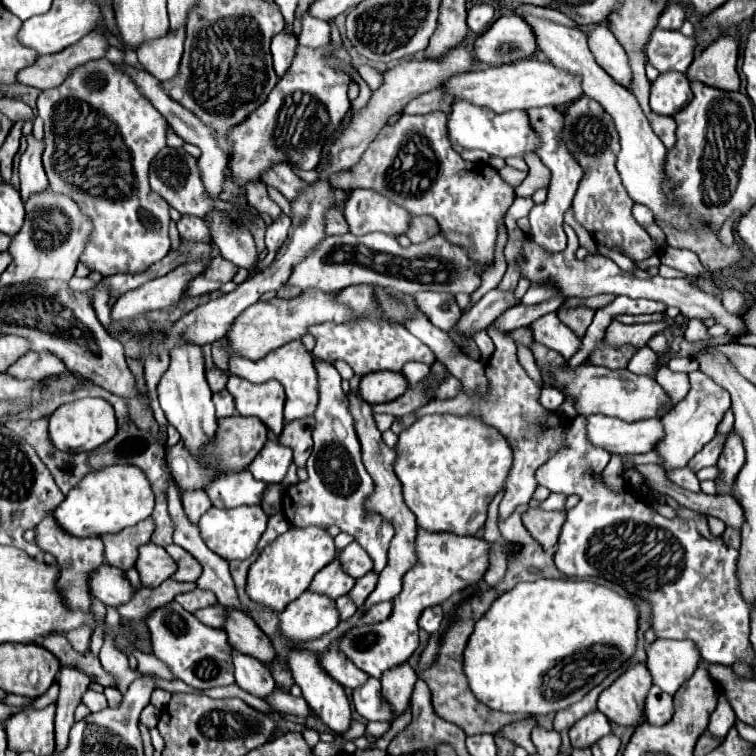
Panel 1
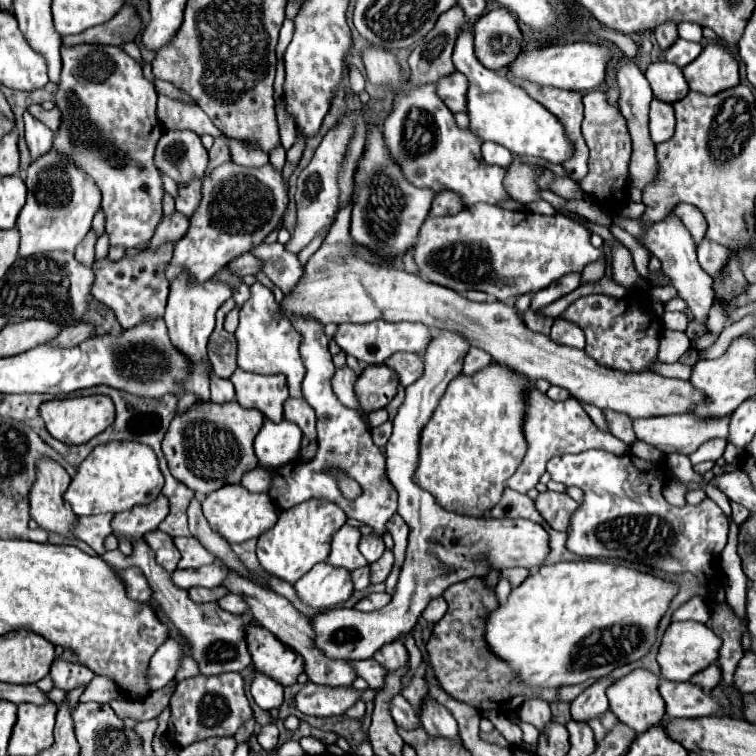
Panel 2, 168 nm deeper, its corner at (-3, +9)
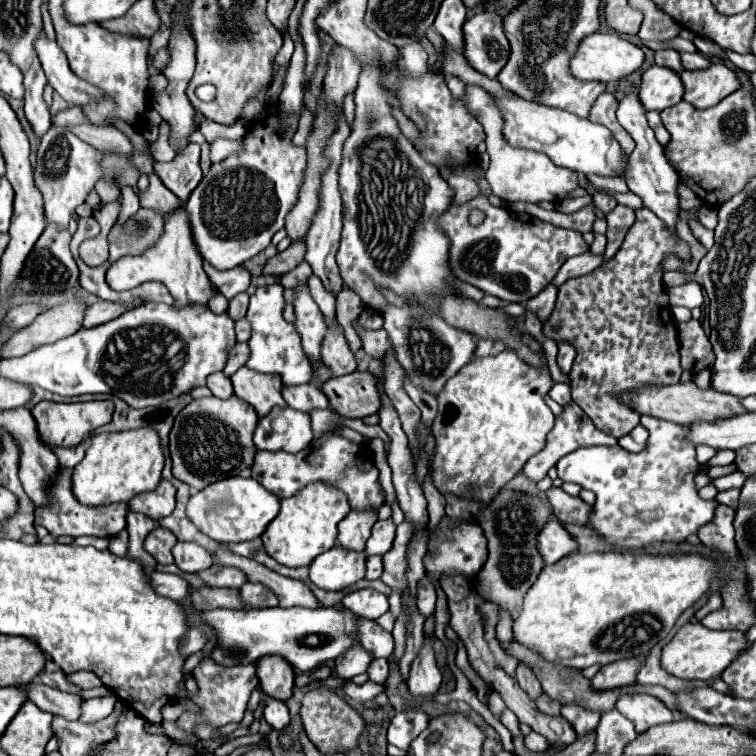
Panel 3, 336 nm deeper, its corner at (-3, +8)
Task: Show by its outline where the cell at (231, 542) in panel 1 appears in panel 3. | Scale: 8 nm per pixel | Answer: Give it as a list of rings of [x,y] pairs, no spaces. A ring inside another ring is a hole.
[[[241,476],[219,480],[203,488],[203,492],[195,492],[187,504],[187,516],[193,520],[193,524],[199,526],[203,534],[223,544],[245,542],[261,536],[267,524],[277,514],[279,514],[279,502],[275,500],[275,496],[263,490],[263,486],[257,480]]]

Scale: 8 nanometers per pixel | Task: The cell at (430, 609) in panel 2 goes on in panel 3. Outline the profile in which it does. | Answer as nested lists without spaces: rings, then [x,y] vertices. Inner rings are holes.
[[[425,578],[423,580],[423,588],[419,588],[419,600],[417,600],[417,608],[419,612],[429,618],[435,614],[435,602],[437,602],[437,594],[435,594],[435,588],[433,584]]]

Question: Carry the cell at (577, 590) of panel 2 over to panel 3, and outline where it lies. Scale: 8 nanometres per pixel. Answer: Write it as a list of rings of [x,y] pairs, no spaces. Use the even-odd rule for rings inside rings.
[[[571,552],[559,562],[545,566],[527,590],[523,608],[513,620],[513,640],[539,654],[545,662],[585,670],[589,666],[607,666],[625,658],[645,658],[649,650],[663,640],[679,614],[695,604],[713,578],[713,562],[705,556],[649,556],[621,552]]]

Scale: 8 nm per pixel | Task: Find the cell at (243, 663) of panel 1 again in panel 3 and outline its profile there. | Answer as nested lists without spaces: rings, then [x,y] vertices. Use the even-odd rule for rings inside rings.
[[[267,698],[265,700],[265,720],[273,730],[285,730],[289,724],[289,710],[285,706],[285,702],[277,700],[277,698]]]

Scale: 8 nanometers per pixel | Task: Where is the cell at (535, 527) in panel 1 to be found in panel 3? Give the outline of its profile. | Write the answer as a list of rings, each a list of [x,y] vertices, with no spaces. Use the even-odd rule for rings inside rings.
[[[549,488],[545,494],[555,518],[561,524],[587,524],[587,512],[591,512],[591,506],[585,504],[581,498],[569,496],[561,488]]]

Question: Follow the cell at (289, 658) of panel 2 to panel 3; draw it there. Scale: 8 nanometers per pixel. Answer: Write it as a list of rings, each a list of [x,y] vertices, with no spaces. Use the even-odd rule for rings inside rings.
[[[263,656],[261,660],[257,660],[257,676],[267,696],[275,696],[277,700],[287,700],[291,696],[295,684],[295,670],[285,658]]]

